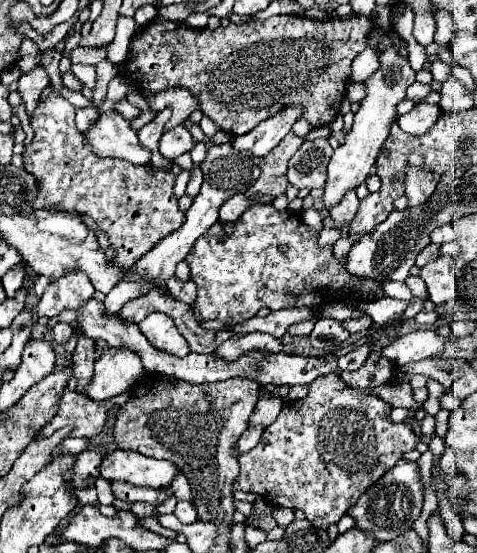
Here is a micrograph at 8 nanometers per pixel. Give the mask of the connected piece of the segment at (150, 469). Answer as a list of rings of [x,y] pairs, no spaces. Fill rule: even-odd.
[[[115,449],[103,457],[101,477],[107,481],[125,481],[139,487],[163,489],[169,487],[177,475],[177,467],[171,461],[159,461],[135,451]]]

